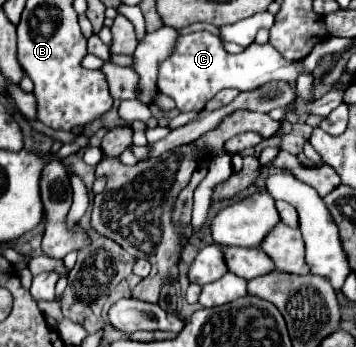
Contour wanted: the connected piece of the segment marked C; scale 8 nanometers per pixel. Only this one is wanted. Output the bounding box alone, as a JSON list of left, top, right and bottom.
[157,31,311,111]

